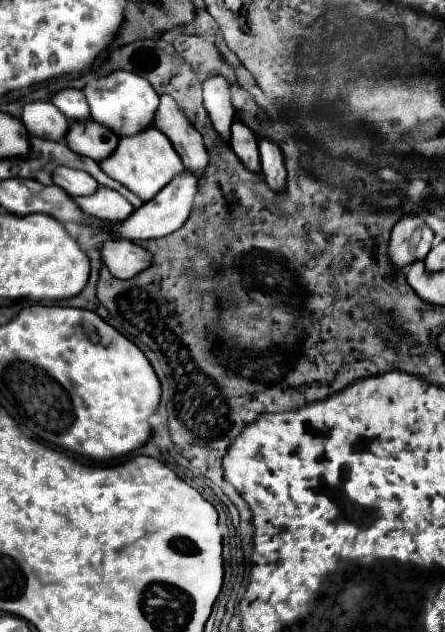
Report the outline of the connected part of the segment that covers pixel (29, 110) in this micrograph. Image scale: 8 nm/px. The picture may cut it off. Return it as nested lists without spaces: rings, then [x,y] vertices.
[[[33,101],[25,105],[21,121],[31,135],[49,137],[55,141],[63,139],[69,129],[69,119],[49,101]]]

